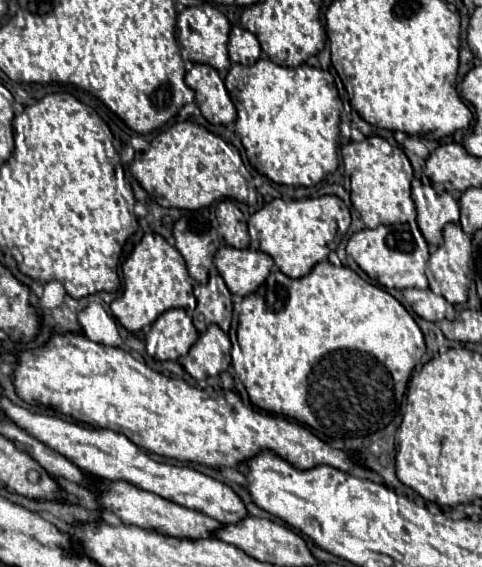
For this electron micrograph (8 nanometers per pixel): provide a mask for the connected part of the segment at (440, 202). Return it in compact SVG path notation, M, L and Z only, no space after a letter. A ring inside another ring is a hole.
M419 179L411 183L411 196L417 207L417 225L431 247L443 243L443 227L447 223L459 223L459 201L453 199L447 191L435 191L431 185L423 185Z

